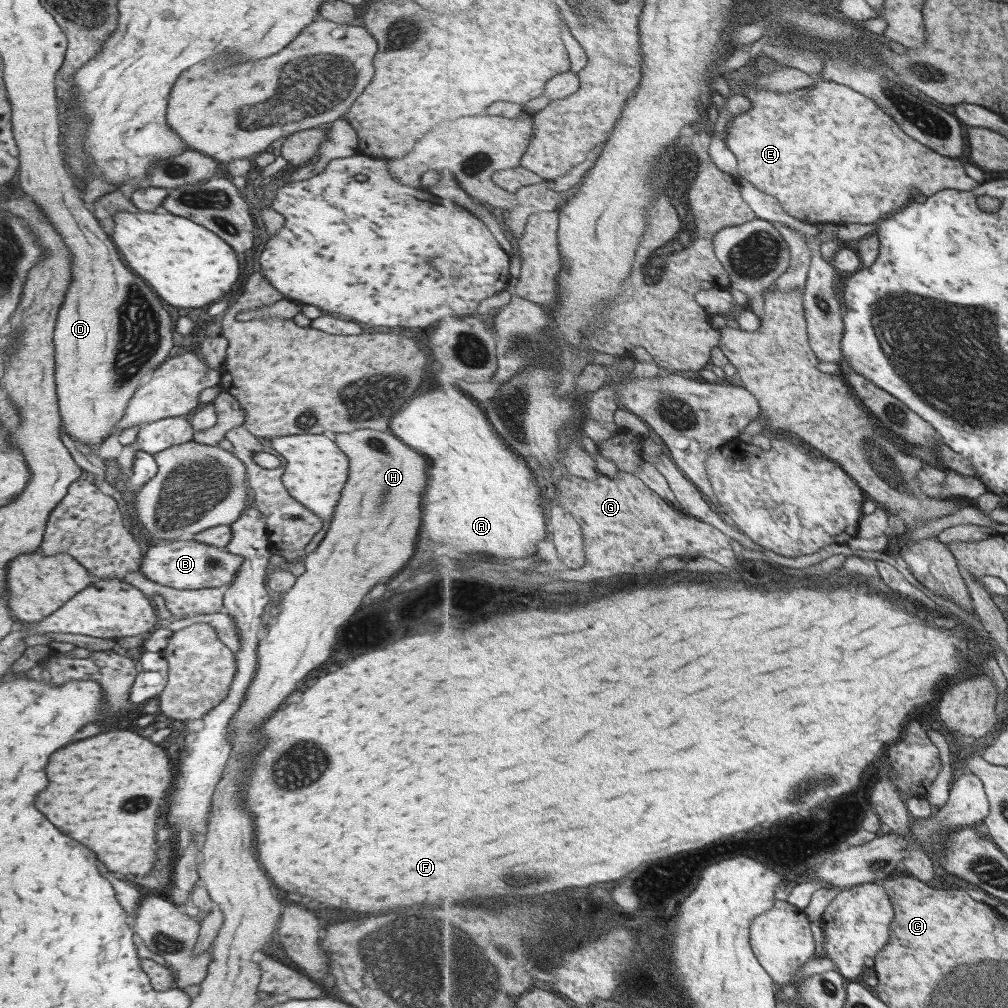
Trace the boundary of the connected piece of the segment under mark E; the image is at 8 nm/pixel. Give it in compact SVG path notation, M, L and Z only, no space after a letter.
M747 81L746 85L740 90L740 95L748 98L752 106L748 111L739 113L731 119L726 135L727 146L737 155L739 161L738 176L752 182L759 190L777 198L791 216L803 222L814 225L816 223L830 222L838 226L849 223L878 224L889 215L903 210L918 194L929 197L948 188L959 191L973 191L974 188L980 185L977 180L973 180L967 174L965 162L961 162L961 159L957 160L957 158L938 153L936 150L925 146L922 142L915 140L900 127L900 124L897 124L897 121L892 116L887 114L887 111L883 112L872 98L857 92L857 90L853 90L850 86L832 81L823 81L819 82L816 87L811 86L801 90L779 92L767 90L761 85L755 86Z

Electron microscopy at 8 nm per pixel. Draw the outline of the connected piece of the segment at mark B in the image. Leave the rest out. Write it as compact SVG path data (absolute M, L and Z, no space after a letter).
M192 539L175 540L149 547L141 557L138 571L151 582L177 590L224 588L234 579L241 561L241 556L227 552L223 547L215 548Z

